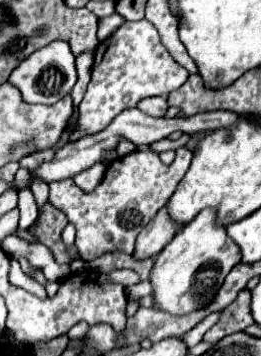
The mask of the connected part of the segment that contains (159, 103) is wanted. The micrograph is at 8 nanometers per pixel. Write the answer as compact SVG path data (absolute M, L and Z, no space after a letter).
M147 97L147 99L141 99L141 103L137 103L137 107L151 117L163 117L169 105L167 105L165 97Z

